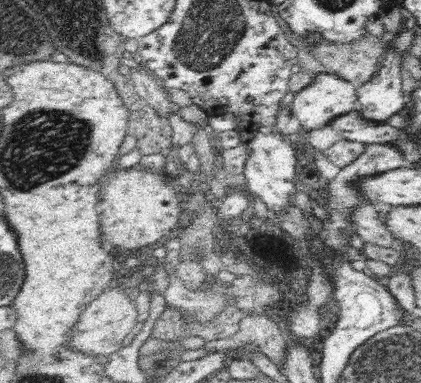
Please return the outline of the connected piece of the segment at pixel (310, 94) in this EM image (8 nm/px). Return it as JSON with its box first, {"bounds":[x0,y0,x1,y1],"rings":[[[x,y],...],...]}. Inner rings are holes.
{"bounds":[289,74,357,132],"rings":[[[331,74],[317,75],[316,79],[303,90],[289,97],[289,105],[293,116],[297,118],[301,128],[309,132],[315,128],[323,128],[331,124],[336,118],[342,117],[357,108],[357,85],[337,78]]]}

